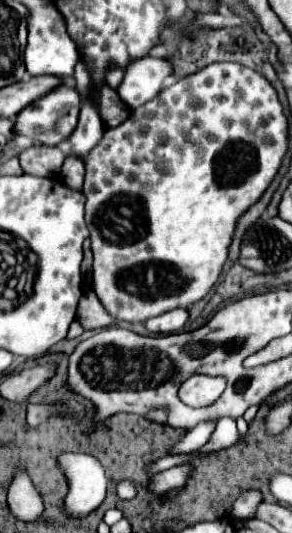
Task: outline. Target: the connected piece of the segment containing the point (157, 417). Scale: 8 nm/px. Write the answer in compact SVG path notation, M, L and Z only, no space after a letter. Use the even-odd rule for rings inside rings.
M160 407L160 409L150 409L148 413L142 415L144 419L148 421L154 421L154 423L160 423L160 425L166 425L166 419L168 419L168 409Z

